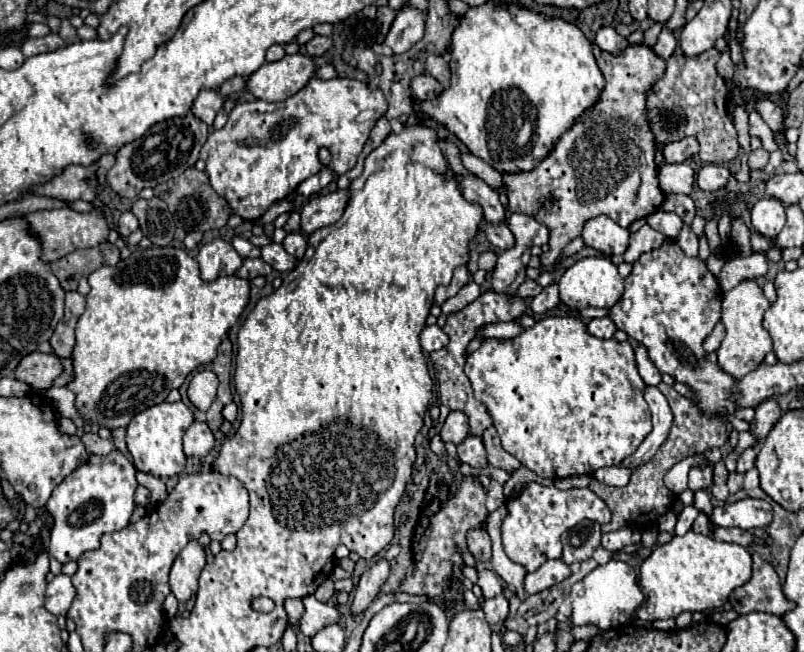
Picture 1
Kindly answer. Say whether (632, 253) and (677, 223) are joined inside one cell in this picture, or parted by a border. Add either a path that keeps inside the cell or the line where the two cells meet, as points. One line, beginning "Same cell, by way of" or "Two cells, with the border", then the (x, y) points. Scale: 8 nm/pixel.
Two cells, with the border (647, 224), (649, 224), (651, 228), (657, 230), (657, 232), (661, 232), (661, 234), (664, 234), (665, 236), (668, 236), (672, 239)

